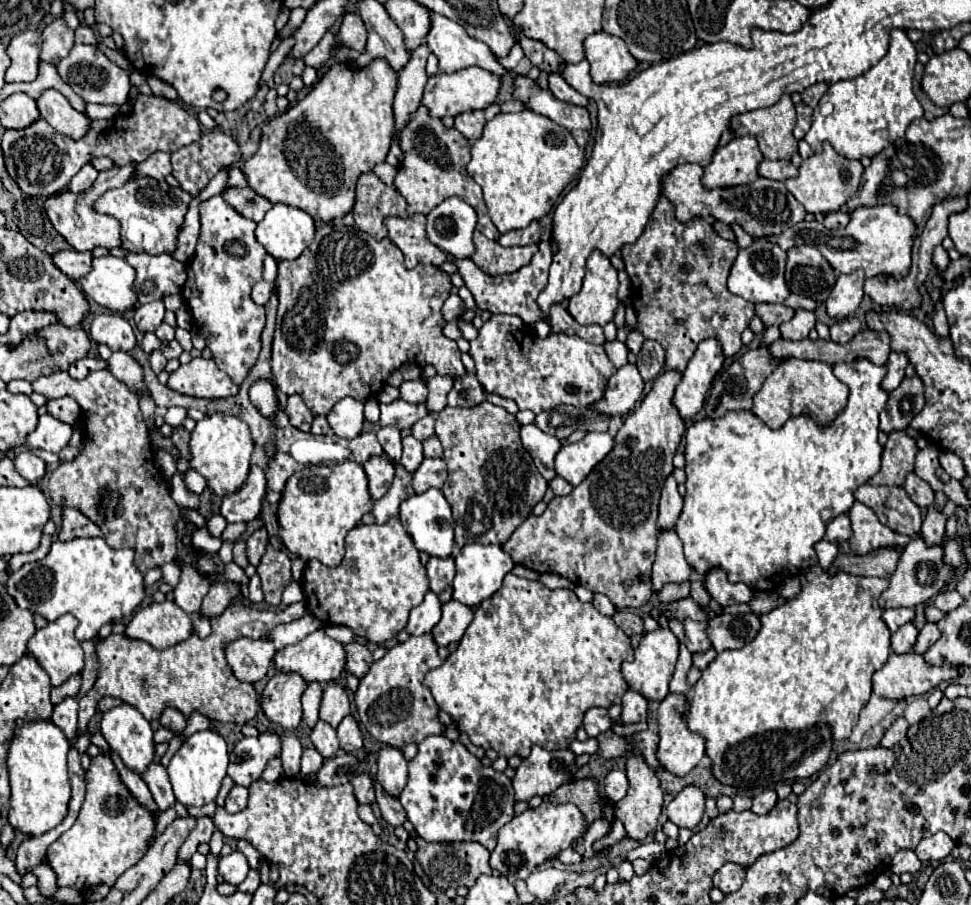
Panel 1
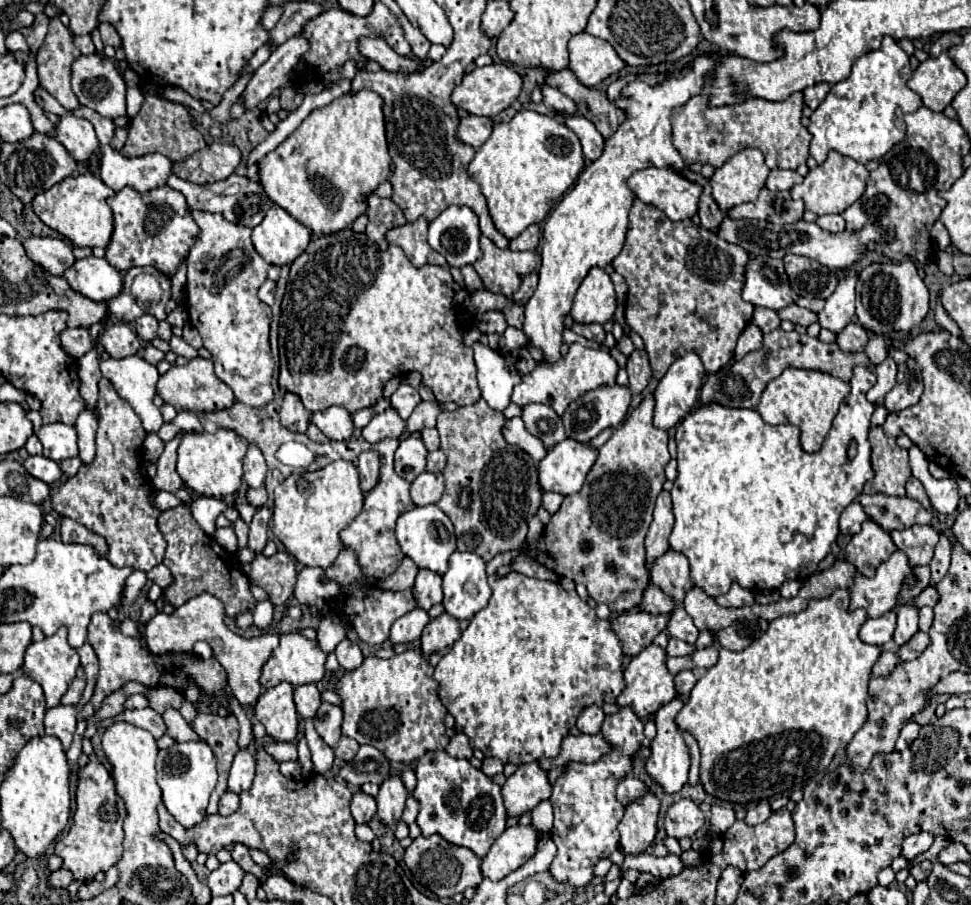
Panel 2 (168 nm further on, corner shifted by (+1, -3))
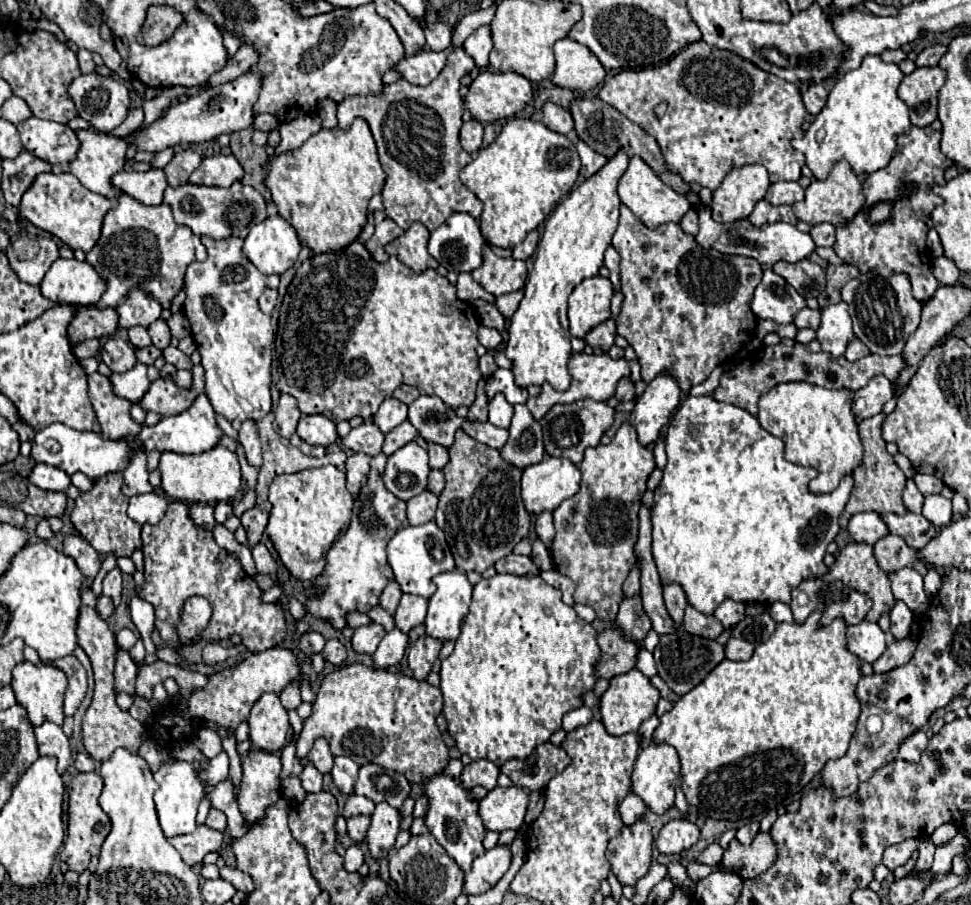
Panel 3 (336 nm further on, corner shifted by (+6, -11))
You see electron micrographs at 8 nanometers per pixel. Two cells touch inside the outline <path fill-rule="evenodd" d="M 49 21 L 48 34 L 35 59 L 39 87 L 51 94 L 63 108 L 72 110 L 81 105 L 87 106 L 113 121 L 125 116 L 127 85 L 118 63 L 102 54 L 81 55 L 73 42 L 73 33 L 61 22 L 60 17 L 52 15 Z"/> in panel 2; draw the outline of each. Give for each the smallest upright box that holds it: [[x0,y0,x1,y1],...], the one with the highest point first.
[[35,15,81,110],[71,54,127,121]]

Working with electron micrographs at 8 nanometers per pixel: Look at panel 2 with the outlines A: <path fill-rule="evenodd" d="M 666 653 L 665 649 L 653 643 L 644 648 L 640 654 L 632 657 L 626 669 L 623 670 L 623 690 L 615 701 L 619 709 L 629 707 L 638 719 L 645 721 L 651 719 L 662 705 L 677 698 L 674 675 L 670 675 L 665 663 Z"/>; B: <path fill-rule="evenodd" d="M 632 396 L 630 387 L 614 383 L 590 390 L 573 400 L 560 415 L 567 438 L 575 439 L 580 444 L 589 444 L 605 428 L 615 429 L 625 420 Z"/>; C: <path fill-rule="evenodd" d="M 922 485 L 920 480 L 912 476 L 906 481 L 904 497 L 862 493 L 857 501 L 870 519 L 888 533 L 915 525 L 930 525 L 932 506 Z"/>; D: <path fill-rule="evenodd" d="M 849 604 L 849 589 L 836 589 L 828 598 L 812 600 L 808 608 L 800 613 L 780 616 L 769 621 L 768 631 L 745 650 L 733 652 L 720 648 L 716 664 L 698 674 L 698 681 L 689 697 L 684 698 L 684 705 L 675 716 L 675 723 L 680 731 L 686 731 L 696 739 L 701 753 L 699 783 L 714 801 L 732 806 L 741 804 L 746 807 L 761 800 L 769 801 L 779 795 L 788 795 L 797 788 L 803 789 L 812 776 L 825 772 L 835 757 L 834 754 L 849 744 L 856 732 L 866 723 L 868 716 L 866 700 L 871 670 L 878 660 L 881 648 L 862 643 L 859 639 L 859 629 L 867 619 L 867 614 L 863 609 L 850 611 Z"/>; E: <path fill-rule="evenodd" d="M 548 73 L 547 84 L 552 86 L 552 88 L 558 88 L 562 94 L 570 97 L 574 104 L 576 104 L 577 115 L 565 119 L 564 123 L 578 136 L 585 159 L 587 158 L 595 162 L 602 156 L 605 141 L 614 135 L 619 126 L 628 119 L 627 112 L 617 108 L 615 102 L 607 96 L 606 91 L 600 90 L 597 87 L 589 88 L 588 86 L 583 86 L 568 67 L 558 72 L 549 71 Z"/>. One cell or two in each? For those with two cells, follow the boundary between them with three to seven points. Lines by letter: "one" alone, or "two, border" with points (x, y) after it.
A: one
B: one
C: two, border (905, 495), (917, 500), (929, 511)
D: one
E: two, border (577, 115), (583, 115), (605, 140)

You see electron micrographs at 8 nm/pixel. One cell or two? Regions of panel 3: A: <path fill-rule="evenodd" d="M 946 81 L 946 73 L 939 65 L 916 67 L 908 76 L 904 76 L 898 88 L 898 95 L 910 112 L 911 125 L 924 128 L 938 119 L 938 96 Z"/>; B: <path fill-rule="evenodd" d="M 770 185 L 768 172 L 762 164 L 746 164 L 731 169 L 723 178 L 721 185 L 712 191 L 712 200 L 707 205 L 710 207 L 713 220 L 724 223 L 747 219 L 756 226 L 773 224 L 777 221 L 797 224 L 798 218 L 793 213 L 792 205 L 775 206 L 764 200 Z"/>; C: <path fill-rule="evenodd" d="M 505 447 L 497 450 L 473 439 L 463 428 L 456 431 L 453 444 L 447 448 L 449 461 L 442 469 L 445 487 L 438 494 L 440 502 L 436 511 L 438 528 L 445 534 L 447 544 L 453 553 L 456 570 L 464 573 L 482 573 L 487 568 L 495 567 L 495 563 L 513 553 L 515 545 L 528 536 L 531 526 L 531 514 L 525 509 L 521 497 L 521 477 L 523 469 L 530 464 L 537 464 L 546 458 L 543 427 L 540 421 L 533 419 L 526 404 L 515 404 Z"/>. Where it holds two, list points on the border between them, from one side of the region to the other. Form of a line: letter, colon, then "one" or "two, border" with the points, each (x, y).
A: one
B: two, border (763, 199), (760, 199), (754, 205), (747, 218)
C: two, border (500, 450), (500, 454), (505, 459), (522, 469)

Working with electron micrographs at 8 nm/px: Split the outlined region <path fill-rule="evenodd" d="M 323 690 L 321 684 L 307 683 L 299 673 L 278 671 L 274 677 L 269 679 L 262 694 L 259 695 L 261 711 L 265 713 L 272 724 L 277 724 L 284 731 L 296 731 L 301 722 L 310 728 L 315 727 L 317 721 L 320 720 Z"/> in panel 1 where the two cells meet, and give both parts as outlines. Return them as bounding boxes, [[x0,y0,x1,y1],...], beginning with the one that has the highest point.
[[259,671,307,731],[301,682,323,727]]

